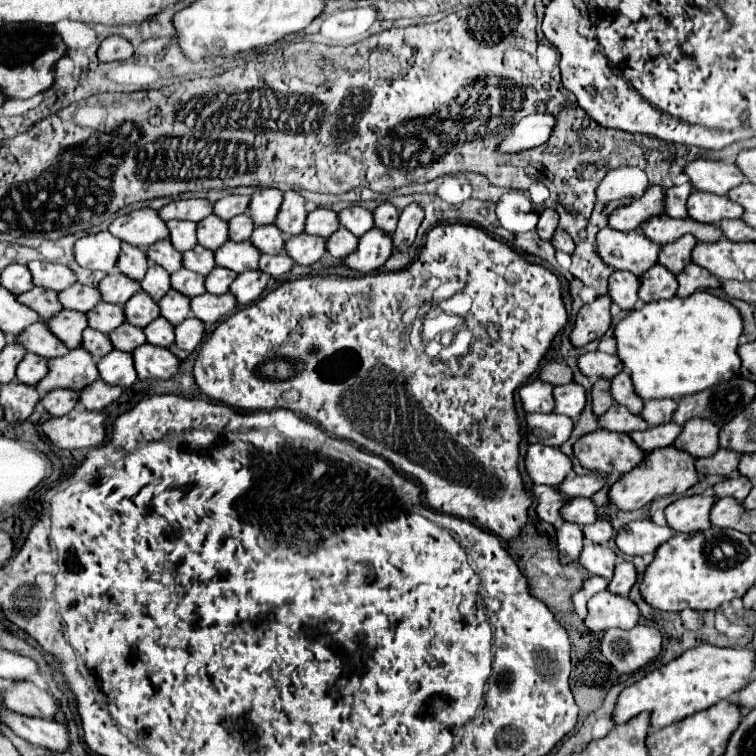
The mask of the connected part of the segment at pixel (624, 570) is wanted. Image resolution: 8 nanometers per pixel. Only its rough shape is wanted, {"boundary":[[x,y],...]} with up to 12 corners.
{"boundary":[[620,561],[608,591],[628,595],[636,583],[636,569],[632,563]]}

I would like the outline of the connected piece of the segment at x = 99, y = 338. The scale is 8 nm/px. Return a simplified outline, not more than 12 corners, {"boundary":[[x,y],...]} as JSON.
{"boundary":[[84,331],[82,347],[100,359],[112,351],[110,339],[92,331]]}

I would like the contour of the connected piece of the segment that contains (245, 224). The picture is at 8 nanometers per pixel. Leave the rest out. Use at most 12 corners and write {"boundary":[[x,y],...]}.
{"boundary":[[246,213],[228,221],[230,241],[248,241],[254,231]]}

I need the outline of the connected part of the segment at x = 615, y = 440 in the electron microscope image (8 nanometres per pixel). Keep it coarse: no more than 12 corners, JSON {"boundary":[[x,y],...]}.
{"boundary":[[596,429],[574,455],[588,471],[626,473],[644,451],[628,435]]}

